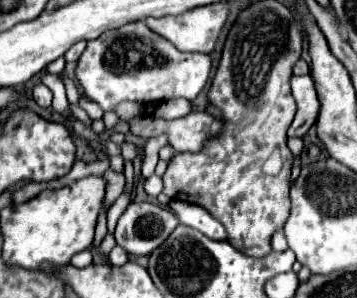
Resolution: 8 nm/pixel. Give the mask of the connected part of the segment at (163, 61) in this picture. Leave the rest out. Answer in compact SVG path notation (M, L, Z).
M131 22L105 32L97 40L89 40L77 62L75 76L87 100L99 104L103 112L115 112L123 100L137 104L155 104L171 98L195 100L207 86L210 71L209 54L179 52L169 40L151 32L145 22Z

